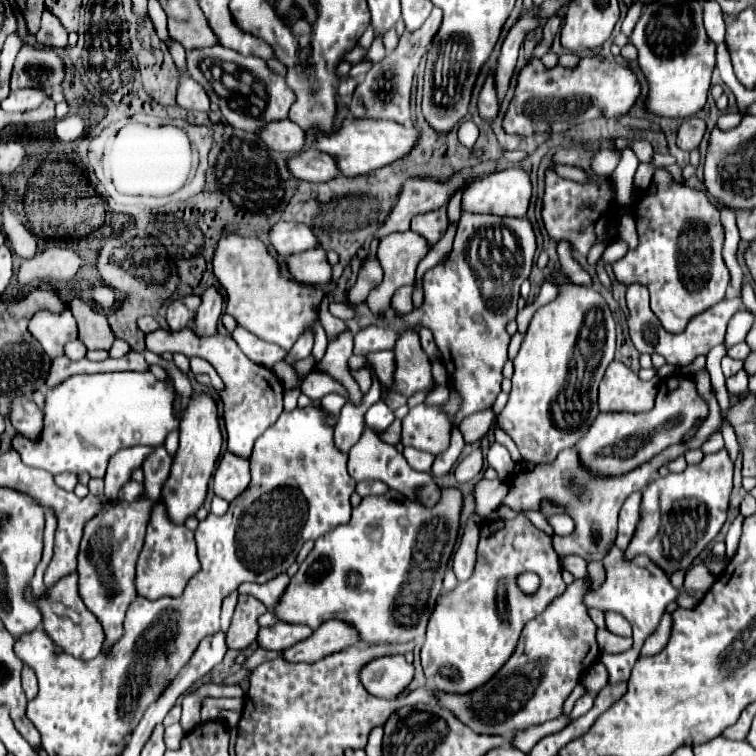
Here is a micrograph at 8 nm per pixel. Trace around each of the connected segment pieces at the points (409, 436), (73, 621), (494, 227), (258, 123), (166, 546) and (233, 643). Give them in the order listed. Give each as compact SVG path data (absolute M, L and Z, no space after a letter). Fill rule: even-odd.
M418 405L411 408L402 420L401 443L438 455L448 449L450 431L450 419L440 411L440 407Z
M72 573L70 577L64 577L54 585L54 589L48 589L48 597L36 603L42 609L44 621L42 627L52 637L52 641L62 647L66 653L78 657L78 659L94 659L100 655L104 647L104 629L98 617L86 609L80 593L78 593L78 573Z
M462 211L462 217L458 221L458 231L454 239L454 249L448 255L448 259L424 275L424 303L418 309L418 313L410 313L410 327L428 327L434 333L436 345L442 353L442 363L452 377L452 383L460 391L464 405L460 413L456 415L456 421L464 419L470 413L488 409L494 405L502 383L502 367L508 361L508 343L510 335L506 331L506 325L516 319L518 313L518 297L520 297L520 285L528 279L532 263L536 253L536 235L526 217L498 217L498 215L482 215L482 213L466 213ZM482 255L494 255L496 263L494 269L488 271L484 267Z
M222 45L188 51L186 69L188 75L204 87L210 101L220 107L224 119L232 127L248 133L260 133L266 123L286 119L294 103L294 93L286 87L282 75L272 73L258 57L242 57L240 53L230 53L230 49Z
M162 502L154 503L148 529L146 529L146 539L144 547L138 555L136 561L136 591L142 597L158 599L164 595L180 595L182 589L186 587L186 581L198 571L198 557L196 557L196 541L194 533L186 529L184 525L176 525L170 521L166 513L166 505Z
M240 595L238 605L236 605L236 613L232 617L232 625L226 633L226 643L230 649L242 651L250 645L256 643L260 625L258 625L258 617L266 611L264 603L258 601L252 595Z

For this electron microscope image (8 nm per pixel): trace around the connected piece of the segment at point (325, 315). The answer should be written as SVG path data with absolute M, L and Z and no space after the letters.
M324 303L324 305L320 307L320 323L322 323L322 327L326 329L328 341L332 341L332 339L336 339L340 333L348 331L348 325L346 325L344 321L336 319L336 317L328 311L328 303Z

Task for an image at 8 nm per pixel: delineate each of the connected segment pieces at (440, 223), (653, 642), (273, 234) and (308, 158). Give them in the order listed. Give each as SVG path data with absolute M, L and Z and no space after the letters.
M440 207L438 211L428 211L428 213L420 213L412 219L412 231L426 237L428 247L434 247L440 237L446 233L448 227L448 217L446 217L446 209Z
M666 613L654 633L654 637L650 637L646 643L644 643L644 649L640 651L640 657L648 657L648 655L656 655L660 653L666 643L668 643L668 637L670 637L670 631L672 631L672 613Z
M286 221L274 225L274 229L270 231L270 241L278 251L278 255L282 257L296 255L320 245L320 239L312 227L304 223L286 223Z
M308 149L308 151L294 155L288 161L288 165L290 165L290 173L294 173L294 177L298 177L302 181L310 181L310 183L326 183L340 175L340 169L338 169L334 157L330 157L328 153L318 151L318 149Z

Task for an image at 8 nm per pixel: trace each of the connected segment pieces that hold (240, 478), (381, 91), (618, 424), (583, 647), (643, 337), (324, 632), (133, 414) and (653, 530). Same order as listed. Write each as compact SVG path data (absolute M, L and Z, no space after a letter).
M226 451L214 473L214 493L226 501L234 501L234 497L246 491L248 483L250 483L248 459Z
M436 7L436 9L432 9L430 17L426 19L426 23L418 31L414 31L414 33L404 31L398 41L398 47L390 55L386 55L382 61L372 65L366 79L354 91L354 97L350 103L352 117L374 115L374 119L376 119L376 115L396 115L396 117L410 115L412 81L418 71L420 59L424 57L424 53L428 51L428 45L432 45L432 39L440 29L440 23L442 23L442 9Z
M670 375L660 381L658 393L654 399L654 407L646 413L600 413L588 433L578 441L578 453L584 467L602 475L618 475L628 473L628 469L636 469L638 465L650 461L650 457L658 455L662 449L678 443L690 429L698 427L708 417L708 403L696 391L696 383L688 375Z
M590 575L570 583L568 589L542 611L542 615L526 623L510 661L492 681L466 697L438 693L438 705L452 711L476 733L504 737L560 717L562 703L578 685L580 675L586 669L586 661L598 661L596 625L590 619L588 607L582 599L590 589Z
M630 285L628 291L626 291L626 303L628 303L628 311L630 311L630 315L628 315L628 329L630 329L630 339L632 339L634 347L640 353L648 353L648 355L658 353L670 365L676 365L676 367L690 365L698 355L706 355L712 347L716 347L718 343L722 343L724 335L726 335L728 321L742 307L742 299L740 297L724 299L718 305L706 309L704 313L698 313L696 317L692 317L690 323L688 323L688 327L682 333L668 333L660 325L660 321L654 315L654 311L650 309L650 297L648 297L646 287L642 287L642 285Z
M334 619L326 621L326 625L318 627L312 637L306 641L300 641L300 645L292 645L284 651L284 657L288 661L304 661L314 663L322 657L328 657L332 653L338 653L350 645L358 645L362 639L358 637L358 631L354 625L348 625L346 621Z
M152 373L72 375L46 395L42 439L32 443L18 435L12 445L30 467L46 469L52 475L86 471L90 477L104 479L108 461L116 451L134 445L164 445L170 429L178 429L180 421L172 413L172 401L174 391Z
M722 449L716 455L706 455L700 465L688 465L684 473L670 473L650 481L642 491L642 517L624 551L624 559L632 561L638 555L648 555L648 559L668 575L686 571L726 523L732 471L734 465L730 463L726 449Z

